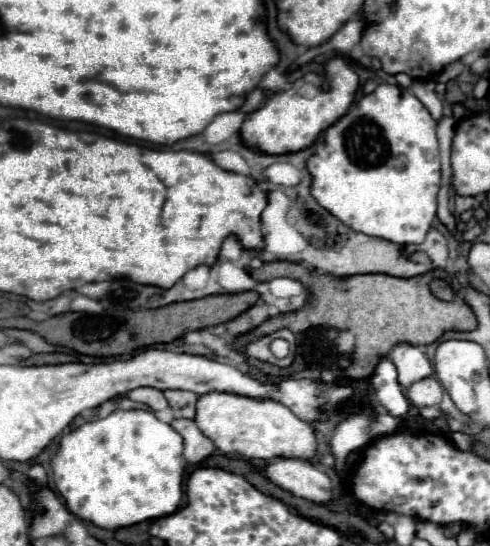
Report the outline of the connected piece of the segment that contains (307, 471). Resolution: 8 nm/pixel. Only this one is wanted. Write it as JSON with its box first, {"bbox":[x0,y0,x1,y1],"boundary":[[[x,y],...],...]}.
{"bbox":[267,459,333,505],"boundary":[[[273,459],[267,469],[267,477],[295,497],[327,505],[333,497],[333,483],[327,473],[319,471],[313,463],[301,459]]]}

